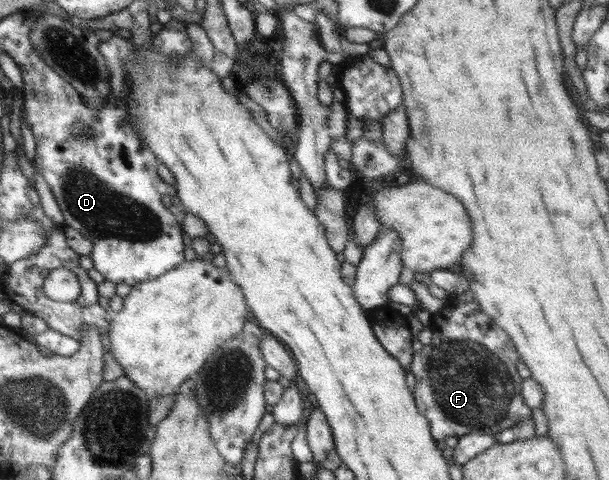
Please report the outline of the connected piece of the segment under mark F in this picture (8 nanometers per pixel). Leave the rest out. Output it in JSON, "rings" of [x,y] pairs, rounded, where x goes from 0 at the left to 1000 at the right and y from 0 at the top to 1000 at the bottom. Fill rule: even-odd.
{"rings":[[[736,625],[731,633],[729,656],[732,677],[709,673],[709,708],[688,731],[680,735],[672,760],[683,798],[678,827],[686,856],[700,869],[708,908],[714,917],[734,910],[795,902],[814,906],[849,881],[870,871],[872,848],[867,848],[856,825],[859,785],[847,773],[852,740],[834,698],[808,673],[782,627],[747,633]]]}

